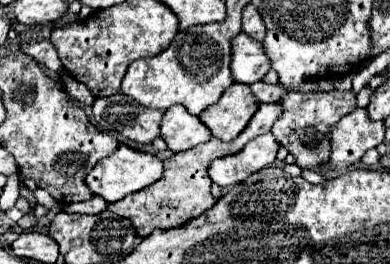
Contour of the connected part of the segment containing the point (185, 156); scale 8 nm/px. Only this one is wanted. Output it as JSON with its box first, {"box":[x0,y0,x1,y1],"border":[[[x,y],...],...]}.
{"box":[107,103,283,237],"border":[[[261,103],[257,113],[253,115],[253,119],[249,121],[247,129],[243,133],[239,133],[237,139],[233,139],[229,143],[211,139],[203,145],[197,145],[191,151],[173,155],[171,159],[165,161],[163,177],[157,183],[149,185],[147,189],[141,189],[139,193],[127,195],[125,199],[121,199],[117,203],[111,203],[107,209],[111,209],[119,217],[131,219],[139,237],[147,237],[155,229],[171,229],[171,227],[179,227],[179,225],[187,223],[189,219],[201,215],[205,209],[209,209],[215,203],[215,197],[211,195],[211,179],[207,175],[207,165],[217,157],[225,157],[225,155],[233,155],[233,153],[241,151],[247,141],[251,141],[263,133],[269,133],[271,125],[275,123],[275,119],[281,113],[283,113],[283,107],[279,103]]]}

